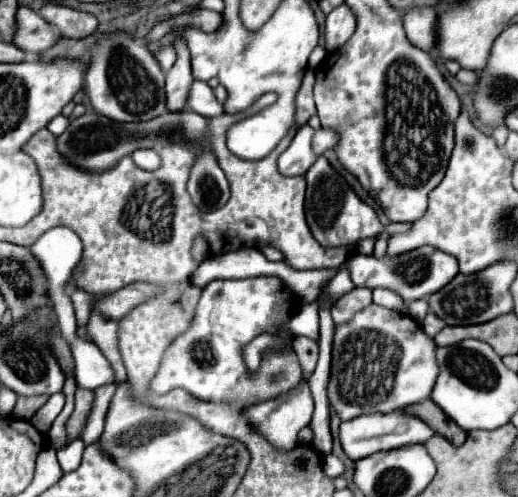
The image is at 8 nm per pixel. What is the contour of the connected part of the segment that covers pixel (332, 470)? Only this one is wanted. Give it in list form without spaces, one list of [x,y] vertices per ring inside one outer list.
[[[327,455],[327,457],[323,457],[323,465],[321,465],[321,467],[325,469],[325,475],[329,475],[331,479],[343,475],[343,471],[345,471],[345,465],[343,465],[341,459],[337,459],[335,455]]]

